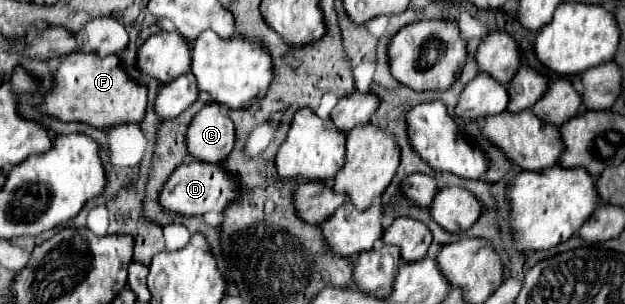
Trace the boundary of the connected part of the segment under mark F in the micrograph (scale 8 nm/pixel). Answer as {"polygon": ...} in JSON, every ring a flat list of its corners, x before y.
{"polygon":[[74,52,64,58,56,70,56,84,46,96,42,112,64,122,86,122,96,128,114,128,118,124,140,124,146,116,148,86,136,82,116,54,96,56]]}

